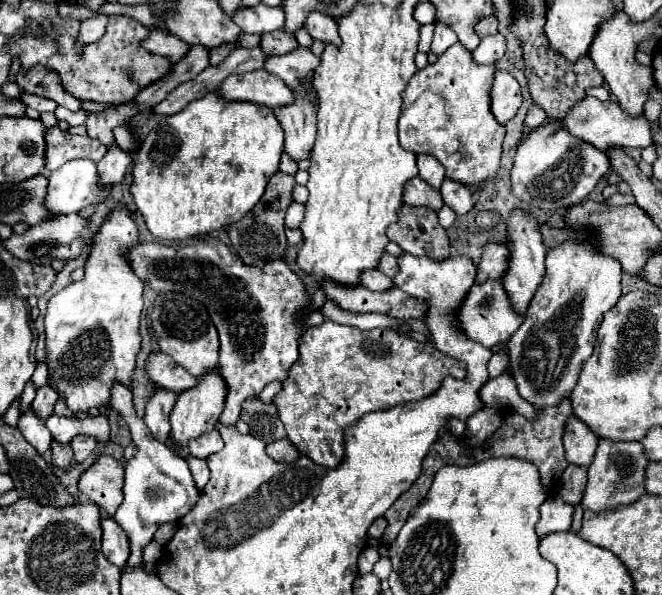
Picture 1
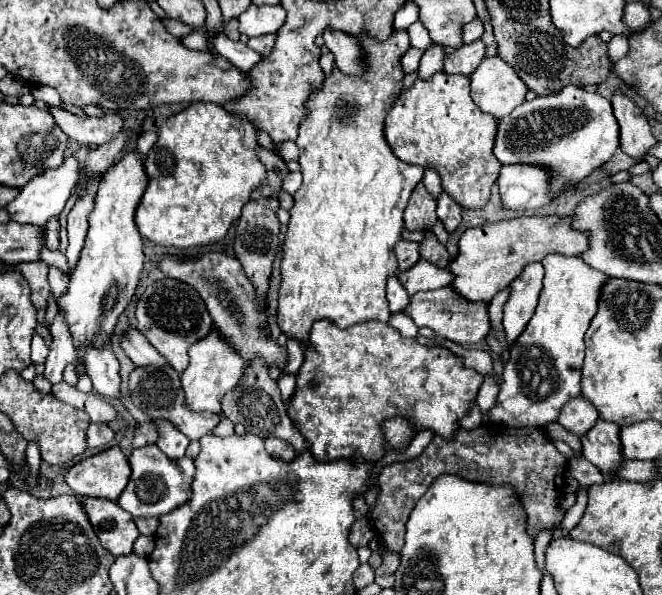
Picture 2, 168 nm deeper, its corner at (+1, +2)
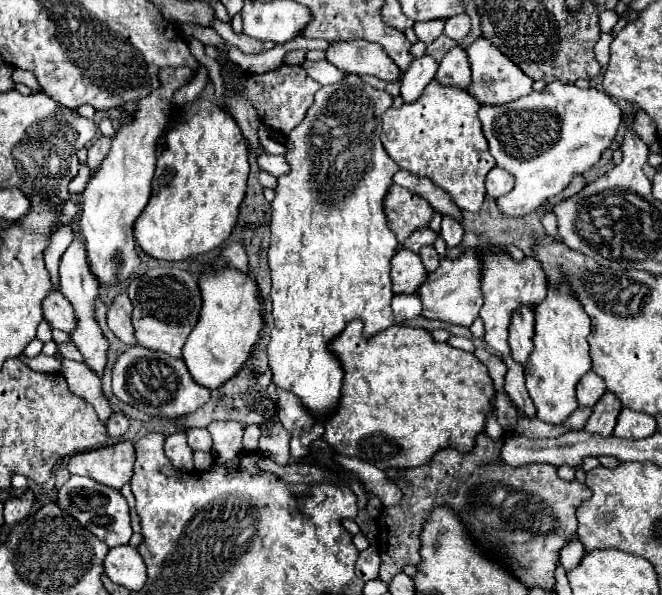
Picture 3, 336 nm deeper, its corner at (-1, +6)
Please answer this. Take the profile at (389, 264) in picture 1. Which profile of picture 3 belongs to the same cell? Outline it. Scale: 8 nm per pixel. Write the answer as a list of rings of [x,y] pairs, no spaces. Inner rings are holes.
[[[426,226],[426,228],[420,228],[420,230],[416,230],[416,232],[404,242],[404,248],[412,250],[412,252],[418,252],[422,246],[426,246],[426,244],[434,244],[436,236],[438,236],[438,234],[432,232],[428,226]]]

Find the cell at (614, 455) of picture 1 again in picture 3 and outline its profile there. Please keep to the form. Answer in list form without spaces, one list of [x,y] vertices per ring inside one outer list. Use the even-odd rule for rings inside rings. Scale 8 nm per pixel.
[[[606,392],[598,400],[596,408],[592,410],[592,416],[588,418],[584,430],[594,436],[612,436],[620,410],[622,410],[622,406],[620,406],[618,398],[612,392]]]

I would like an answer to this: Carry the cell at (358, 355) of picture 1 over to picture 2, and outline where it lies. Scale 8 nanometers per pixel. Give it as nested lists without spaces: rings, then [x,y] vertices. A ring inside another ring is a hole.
[[[320,320],[320,322],[314,322],[312,324],[312,330],[310,330],[310,344],[304,348],[304,364],[296,376],[296,396],[290,400],[288,404],[288,414],[290,418],[294,420],[296,428],[300,430],[300,434],[312,444],[310,452],[314,456],[318,456],[318,460],[328,460],[328,462],[334,462],[334,460],[340,460],[340,458],[352,458],[354,452],[360,452],[360,456],[364,460],[370,460],[370,462],[380,462],[384,452],[386,452],[386,438],[382,434],[382,424],[394,416],[402,416],[406,420],[410,420],[410,424],[414,426],[414,432],[420,432],[420,430],[432,430],[436,436],[442,436],[446,440],[452,440],[454,438],[454,432],[460,430],[460,420],[470,412],[472,404],[474,404],[474,398],[478,394],[478,388],[482,386],[484,382],[484,376],[478,374],[476,370],[472,368],[466,368],[464,366],[464,360],[458,358],[456,354],[452,354],[450,350],[446,348],[440,348],[440,346],[424,346],[420,344],[418,340],[414,338],[402,338],[398,330],[394,330],[392,326],[384,324],[384,322],[360,322],[360,324],[354,324],[346,330],[338,328],[338,326],[332,326],[328,320]]]

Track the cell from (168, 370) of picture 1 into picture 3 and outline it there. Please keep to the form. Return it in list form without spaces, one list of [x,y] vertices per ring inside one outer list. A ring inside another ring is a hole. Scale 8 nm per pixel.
[[[120,294],[108,310],[108,326],[128,346],[136,346],[136,336],[132,328],[132,302],[126,294]]]

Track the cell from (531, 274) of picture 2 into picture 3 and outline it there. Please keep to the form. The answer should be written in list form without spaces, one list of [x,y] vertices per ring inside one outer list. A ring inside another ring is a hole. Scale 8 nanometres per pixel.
[[[520,306],[516,312],[512,312],[510,328],[510,350],[512,358],[520,364],[526,364],[528,354],[532,352],[532,336],[534,336],[534,310],[532,306]]]

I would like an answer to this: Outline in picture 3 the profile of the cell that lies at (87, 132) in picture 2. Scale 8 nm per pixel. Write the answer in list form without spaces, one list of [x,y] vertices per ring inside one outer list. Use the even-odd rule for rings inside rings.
[[[98,136],[92,150],[88,150],[88,166],[92,170],[96,170],[100,166],[100,162],[106,158],[106,154],[110,150],[110,142],[112,142],[112,136]]]

